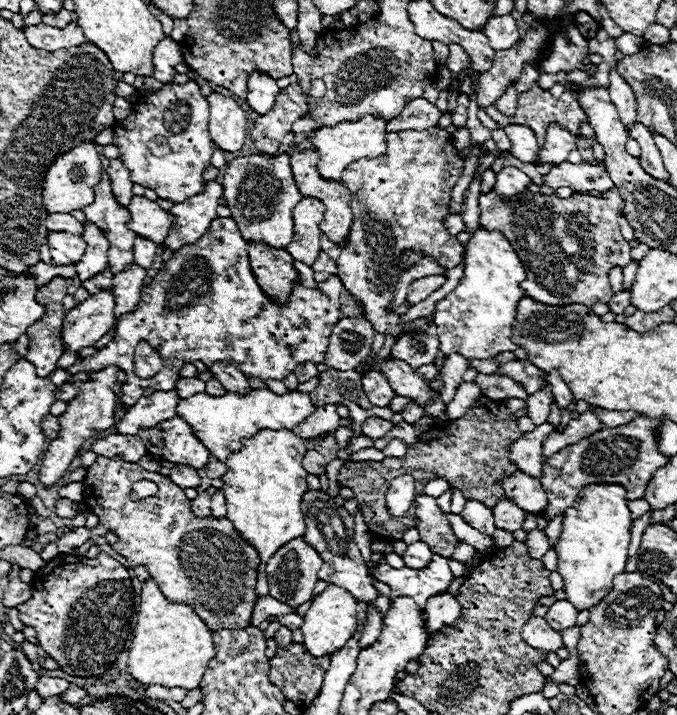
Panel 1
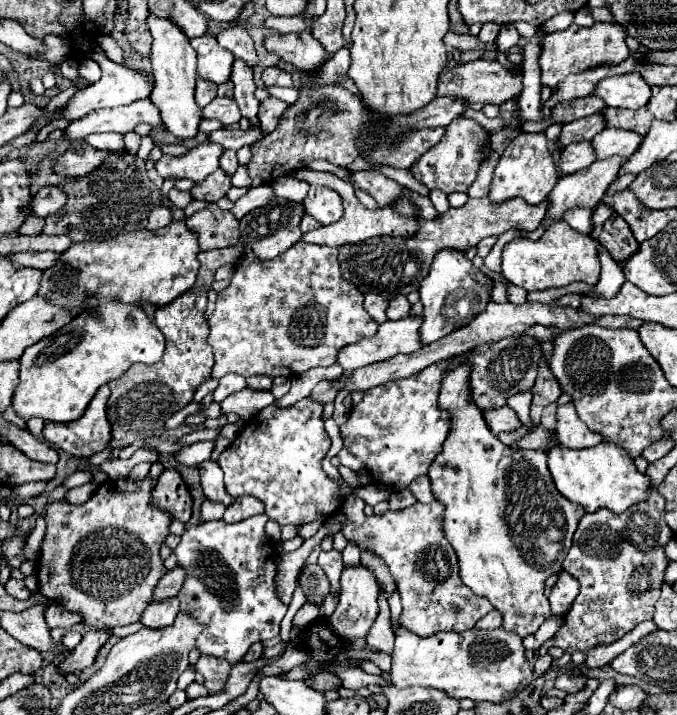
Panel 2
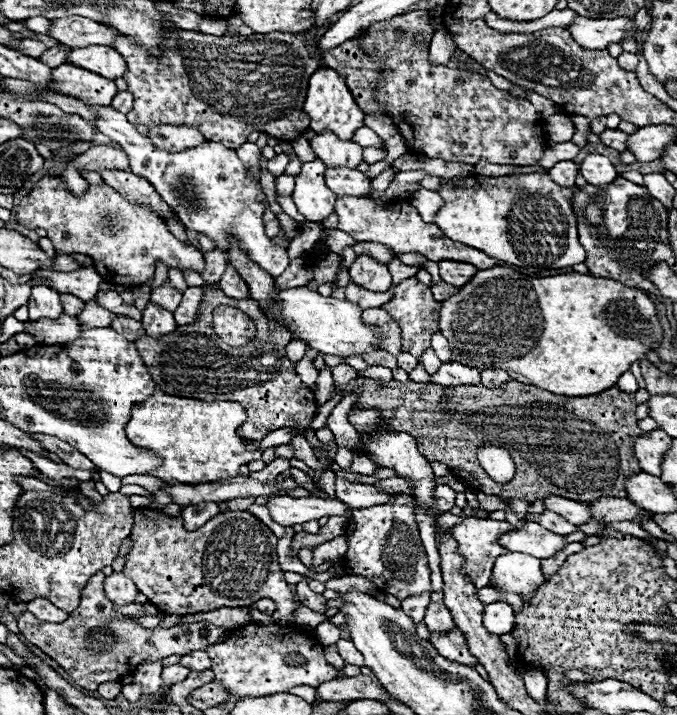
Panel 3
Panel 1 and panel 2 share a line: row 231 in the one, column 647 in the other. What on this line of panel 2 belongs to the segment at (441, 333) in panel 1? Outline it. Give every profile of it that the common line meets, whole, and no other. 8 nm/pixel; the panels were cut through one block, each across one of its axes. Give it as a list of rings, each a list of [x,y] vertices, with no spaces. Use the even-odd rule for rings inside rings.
[[[600,442],[598,446],[584,450],[572,450],[558,444],[548,450],[548,470],[560,494],[570,502],[584,506],[586,512],[596,512],[598,508],[624,512],[624,508],[648,498],[648,476],[640,474],[634,468],[632,458],[612,442]]]

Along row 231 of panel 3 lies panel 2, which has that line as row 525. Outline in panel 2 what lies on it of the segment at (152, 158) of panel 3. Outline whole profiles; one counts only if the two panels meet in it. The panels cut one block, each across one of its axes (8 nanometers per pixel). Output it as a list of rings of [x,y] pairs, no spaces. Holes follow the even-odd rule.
[[[258,514],[236,524],[226,524],[224,520],[210,520],[198,522],[184,530],[180,544],[174,550],[178,566],[186,572],[186,580],[178,592],[178,600],[180,610],[188,612],[198,624],[204,626],[204,630],[196,638],[196,648],[200,650],[200,654],[222,656],[230,664],[236,664],[244,656],[244,650],[248,650],[252,644],[279,636],[280,623],[288,608],[280,602],[276,594],[274,578],[278,554],[274,544],[264,534],[266,522],[268,516]]]

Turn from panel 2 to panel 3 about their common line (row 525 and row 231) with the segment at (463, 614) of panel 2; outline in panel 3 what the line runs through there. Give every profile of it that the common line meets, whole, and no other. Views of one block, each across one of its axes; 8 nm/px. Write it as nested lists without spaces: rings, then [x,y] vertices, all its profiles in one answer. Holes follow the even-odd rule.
[[[338,196],[336,200],[336,214],[338,214],[338,228],[348,232],[358,242],[378,242],[388,246],[396,256],[406,252],[420,252],[432,262],[440,260],[454,260],[454,262],[468,262],[474,264],[478,270],[488,270],[498,266],[496,258],[488,258],[488,254],[480,250],[472,250],[460,242],[452,242],[444,238],[444,232],[436,224],[426,224],[414,210],[408,200],[394,200],[388,208],[376,208],[374,201],[368,197]]]

